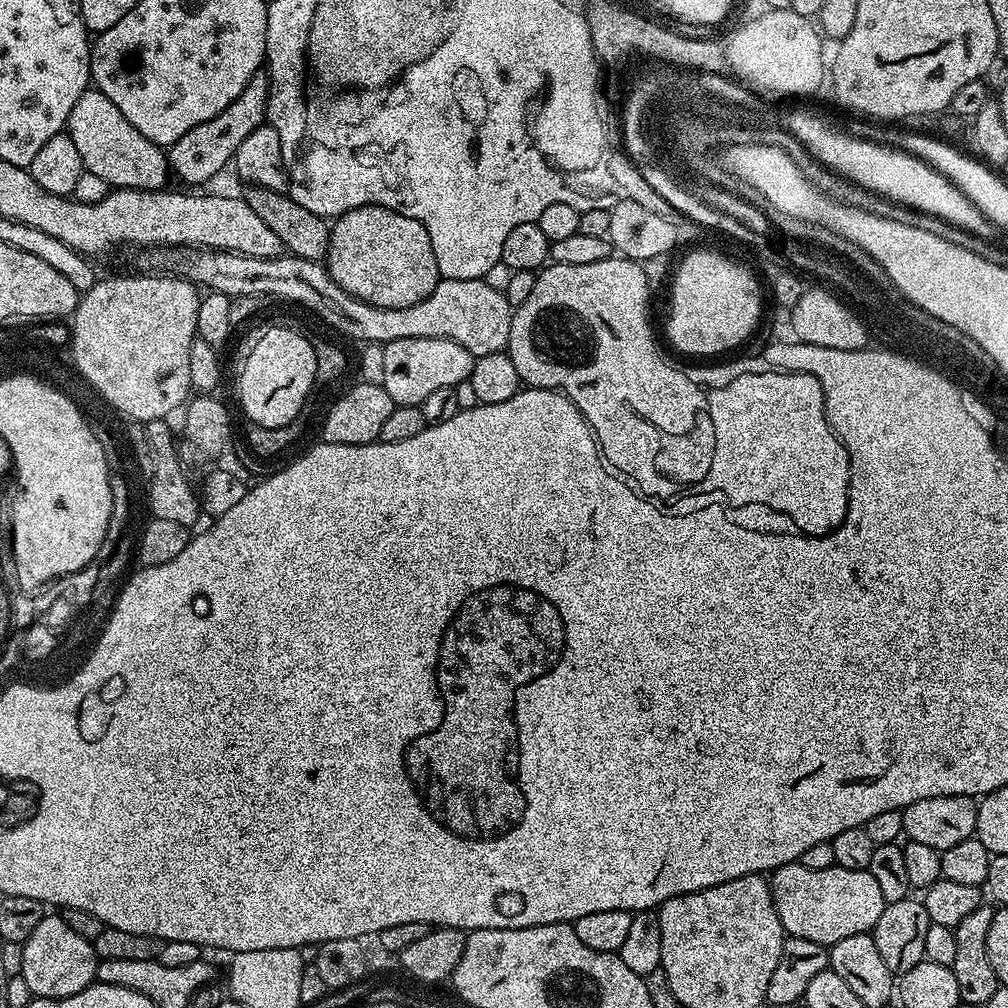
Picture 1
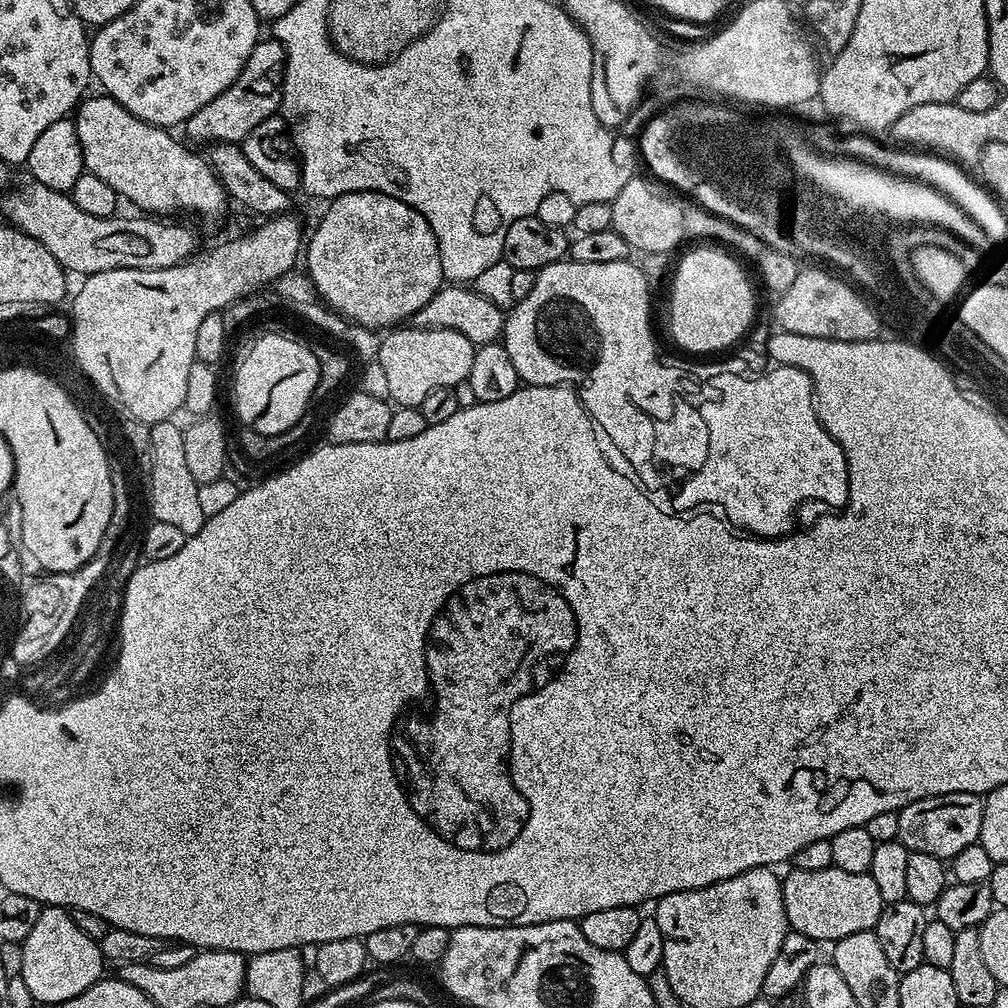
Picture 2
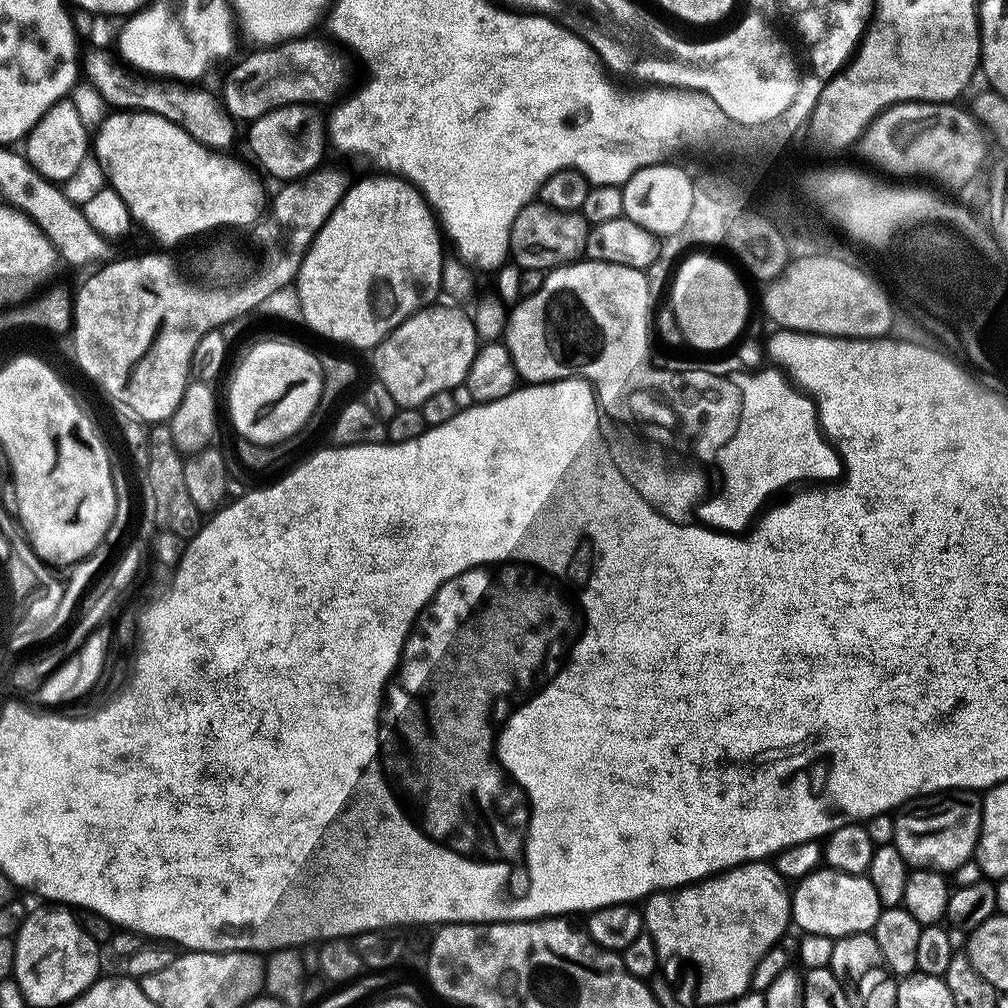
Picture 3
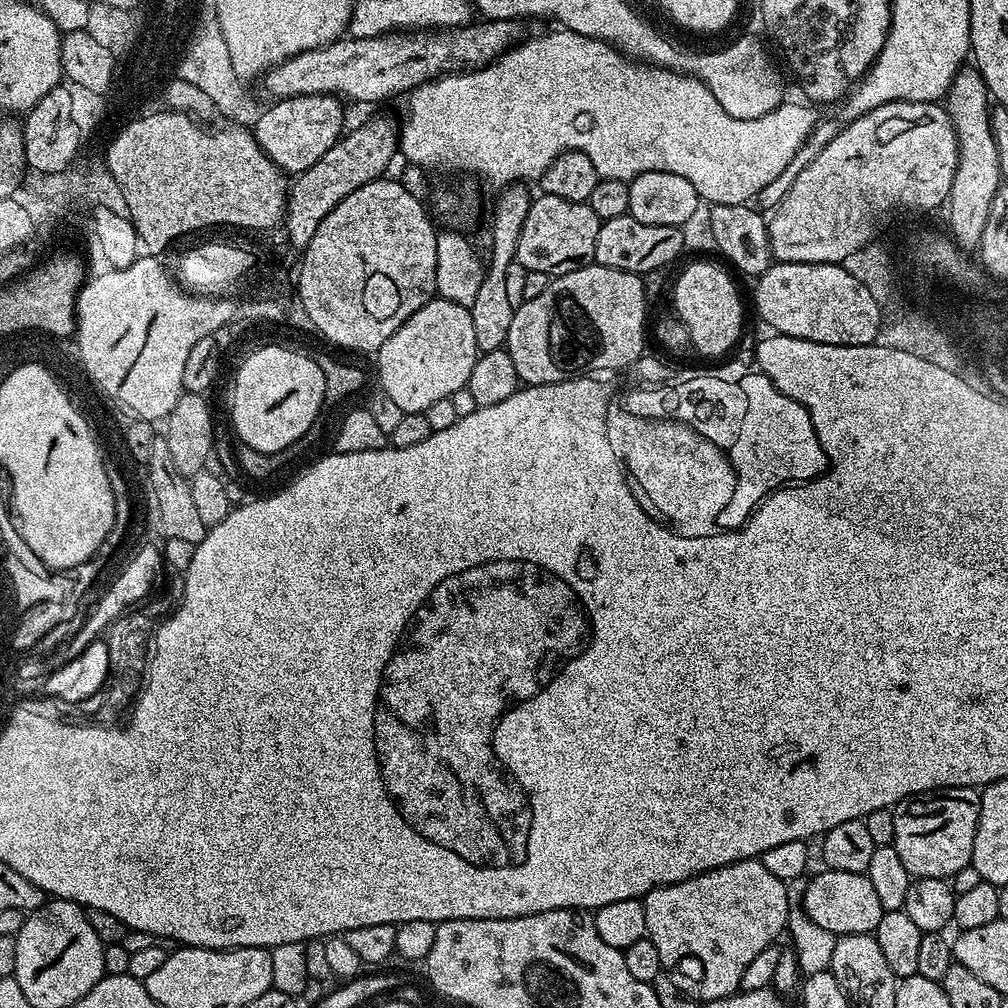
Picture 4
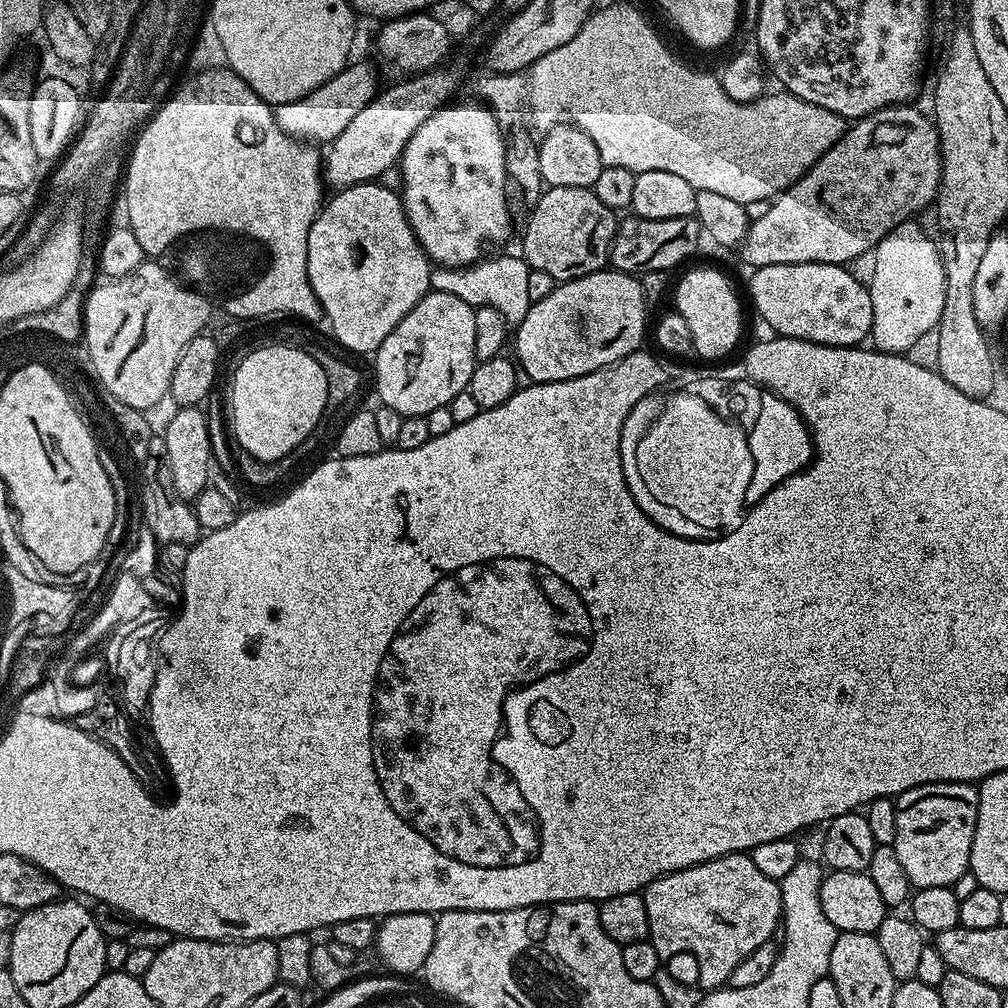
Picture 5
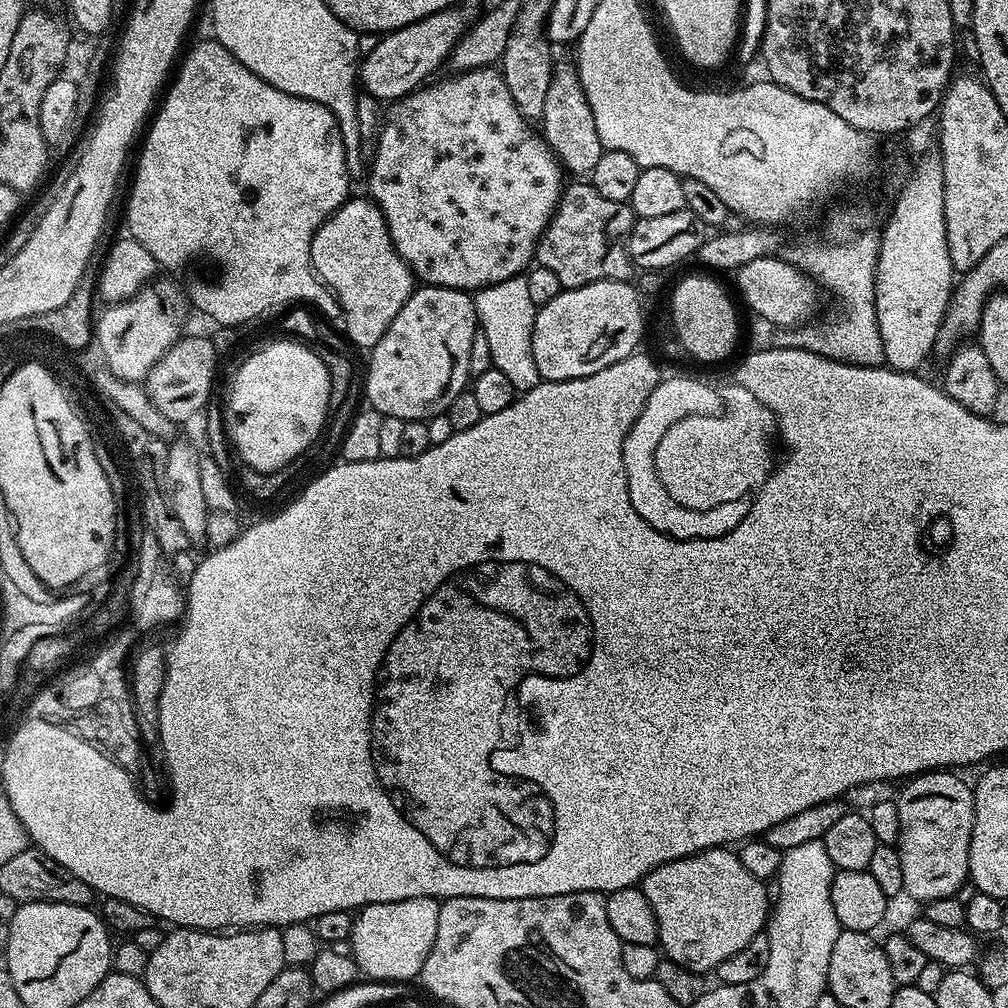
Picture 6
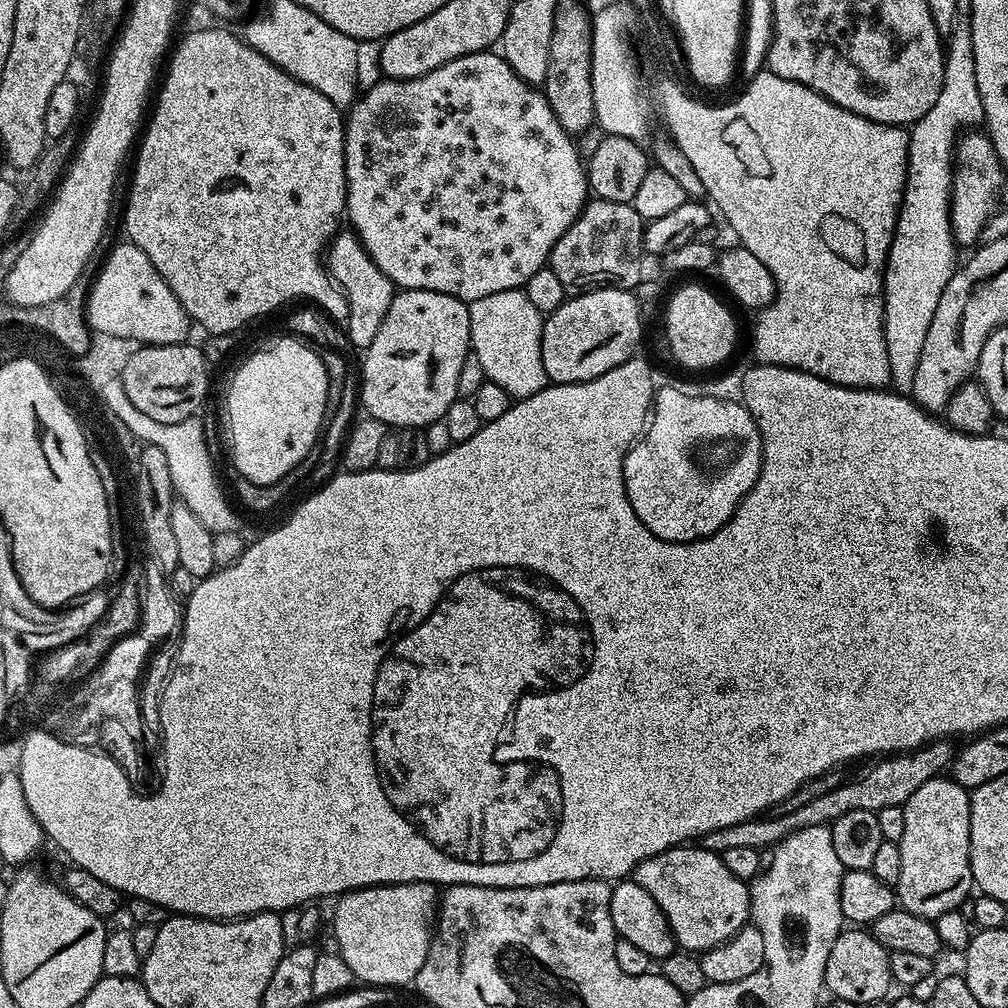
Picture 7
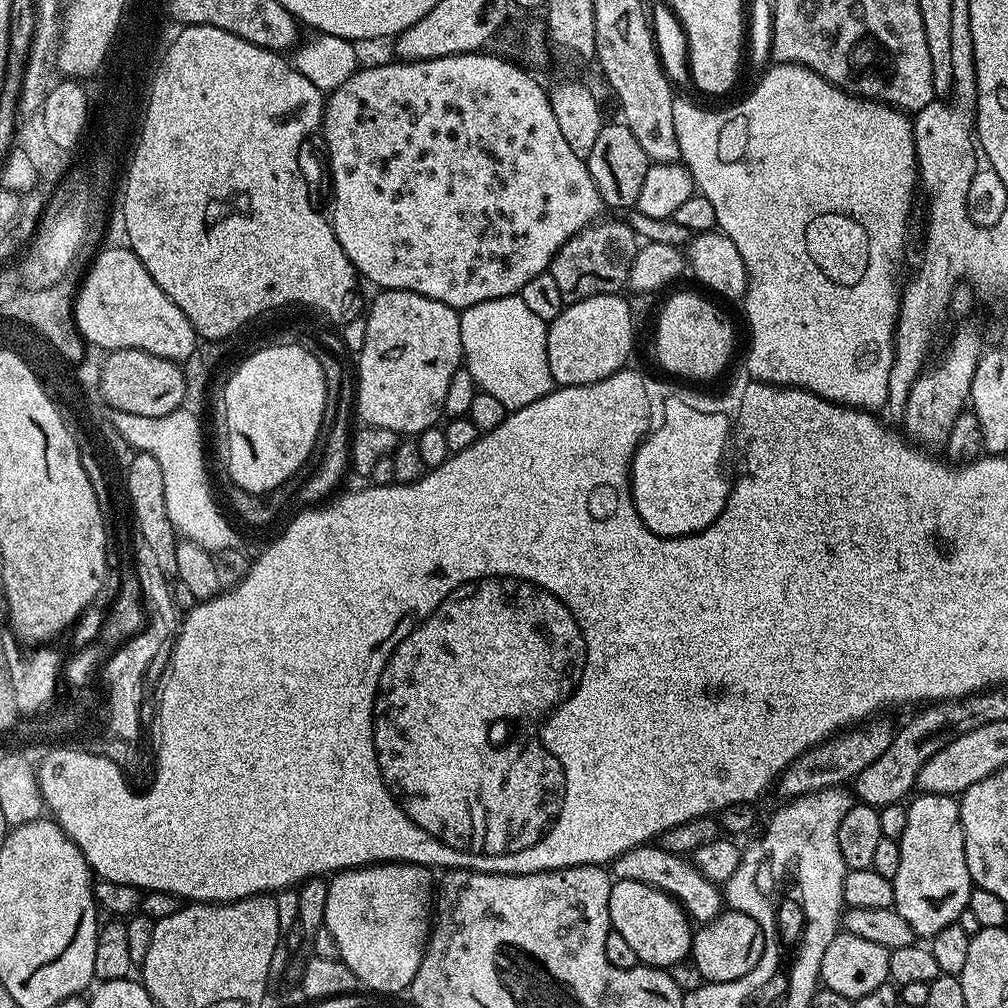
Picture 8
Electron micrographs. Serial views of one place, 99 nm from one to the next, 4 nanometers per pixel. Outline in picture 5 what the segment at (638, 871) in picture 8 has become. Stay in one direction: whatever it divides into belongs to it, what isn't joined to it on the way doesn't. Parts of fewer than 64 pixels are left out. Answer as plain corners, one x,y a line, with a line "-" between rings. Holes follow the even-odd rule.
742,852
707,860
686,870
667,872
665,876
651,880
642,889
642,895
648,915
648,939
652,941
654,950
658,950
661,961
668,962
671,956
679,952
689,952
700,967
698,984
704,990
723,989
730,974
734,974
734,966
738,966
746,954
754,954
758,946
773,939
782,924
784,907
779,883
766,878
766,874
754,866
751,855

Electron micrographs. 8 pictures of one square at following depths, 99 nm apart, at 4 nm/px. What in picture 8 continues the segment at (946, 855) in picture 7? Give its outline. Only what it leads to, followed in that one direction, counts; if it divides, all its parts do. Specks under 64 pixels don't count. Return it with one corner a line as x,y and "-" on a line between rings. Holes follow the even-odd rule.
925,792
916,794
911,797
910,803
906,808
908,821
904,827
904,833
898,837
900,845
900,861
898,862
898,870
895,876
891,877
892,885
894,886
894,896
896,898
895,909
898,914
902,914
902,918
906,918
906,922
910,922
910,926
915,930
917,937
931,938
938,935
943,928
957,923
963,912
968,907
968,899
972,896
973,883
972,875
968,869
968,859
966,858
966,837
964,834
964,822
960,817
960,800
955,796
943,796
942,794
934,794
933,792

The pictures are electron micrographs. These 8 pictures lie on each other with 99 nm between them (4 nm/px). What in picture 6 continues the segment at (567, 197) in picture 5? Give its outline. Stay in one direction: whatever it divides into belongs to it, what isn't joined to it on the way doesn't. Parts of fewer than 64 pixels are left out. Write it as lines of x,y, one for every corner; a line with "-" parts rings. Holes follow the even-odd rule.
572,182
560,193
556,213
536,243
535,263
558,277
561,289
586,286
599,280
623,280
634,272
628,256
628,235
634,223
632,205
602,198
590,182

